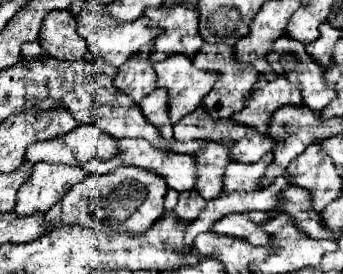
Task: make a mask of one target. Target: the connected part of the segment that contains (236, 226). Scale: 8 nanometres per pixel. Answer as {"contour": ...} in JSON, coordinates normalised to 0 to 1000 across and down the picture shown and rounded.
{"contour":[[[682,781],[682,788],[653,788],[647,803],[624,810],[624,825],[612,832],[612,847],[630,854],[659,854],[659,861],[682,861],[700,876],[717,876],[741,898],[776,898],[787,891],[787,869],[776,847],[758,839],[758,818],[735,810],[723,796],[723,781]]]}

